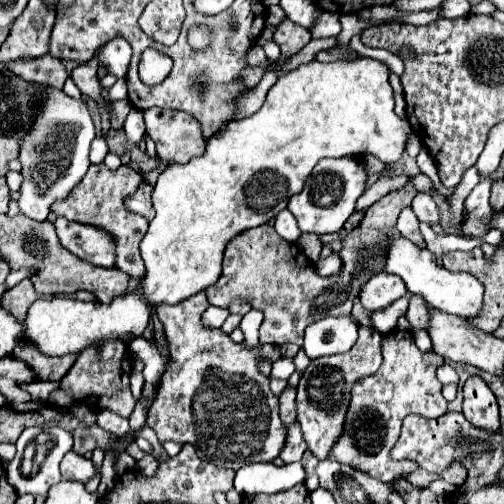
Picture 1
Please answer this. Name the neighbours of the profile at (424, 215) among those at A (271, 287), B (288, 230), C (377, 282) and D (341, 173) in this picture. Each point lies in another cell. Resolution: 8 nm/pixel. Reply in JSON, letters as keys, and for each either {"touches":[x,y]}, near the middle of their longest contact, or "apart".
{"A":{"touches":[412,199]},"B":"apart","C":"apart","D":"apart"}

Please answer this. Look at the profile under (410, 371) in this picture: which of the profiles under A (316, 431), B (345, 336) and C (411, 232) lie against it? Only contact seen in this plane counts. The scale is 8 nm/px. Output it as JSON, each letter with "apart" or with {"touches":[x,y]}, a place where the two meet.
{"A":{"touches":[350,393]},"B":"apart","C":"apart"}

